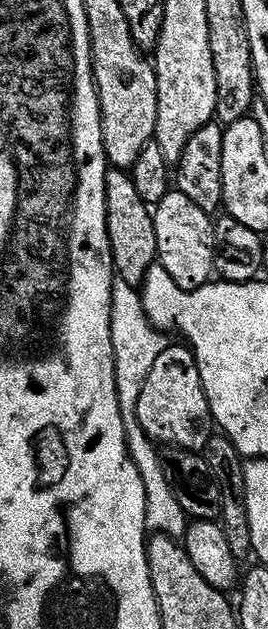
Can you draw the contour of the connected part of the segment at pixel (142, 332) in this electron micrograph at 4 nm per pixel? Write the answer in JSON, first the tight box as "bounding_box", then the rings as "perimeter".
{"bounding_box":[111,281,167,421],"perimeter":[[[119,281],[112,286],[114,295],[111,304],[111,349],[115,362],[115,389],[118,393],[119,411],[125,421],[136,416],[141,389],[157,357],[167,346],[166,337],[162,332],[151,327],[146,313],[142,308],[140,292],[128,283]]]}

